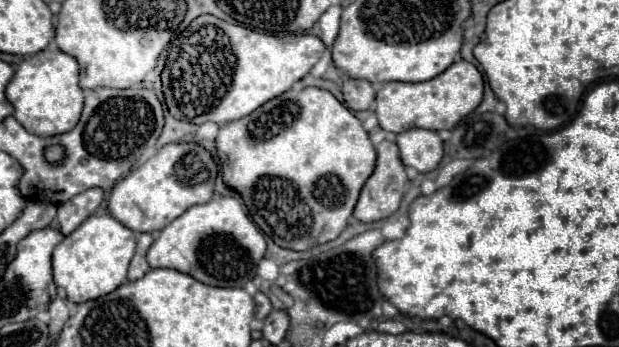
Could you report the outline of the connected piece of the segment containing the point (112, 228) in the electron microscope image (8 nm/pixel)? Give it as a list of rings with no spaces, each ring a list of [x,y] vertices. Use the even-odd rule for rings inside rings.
[[[108,213],[90,215],[76,231],[64,237],[64,241],[52,253],[54,283],[66,291],[66,301],[80,305],[94,297],[112,293],[126,281],[128,263],[136,249],[136,235]]]

